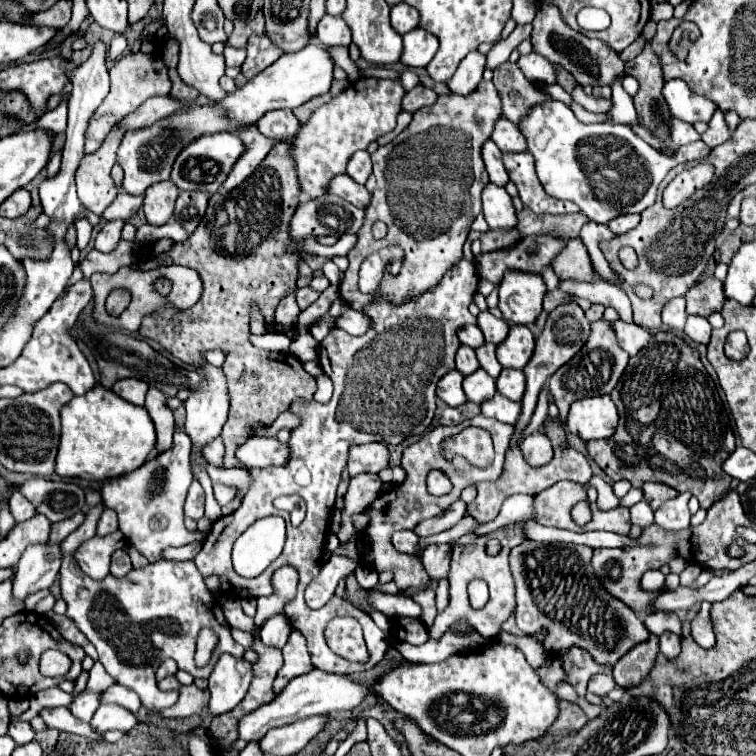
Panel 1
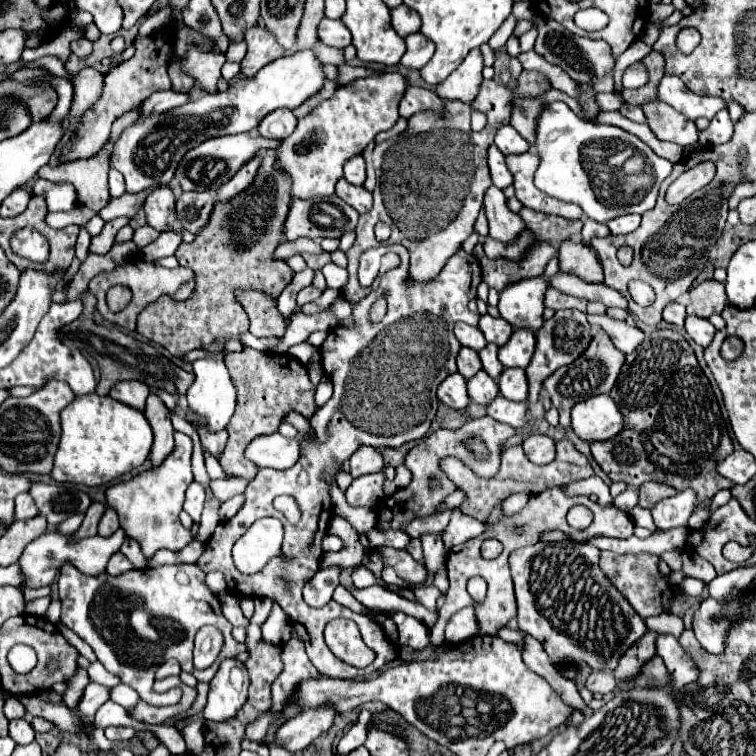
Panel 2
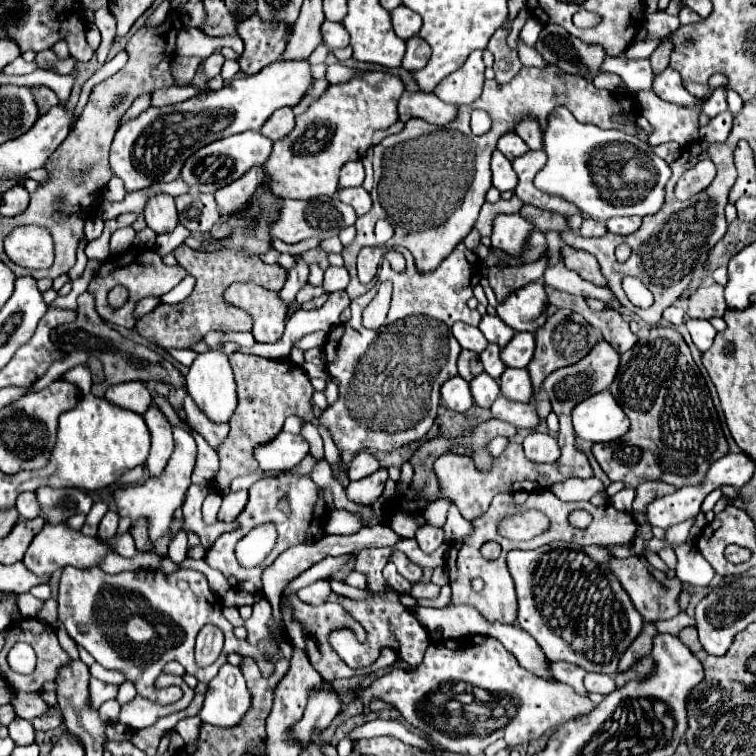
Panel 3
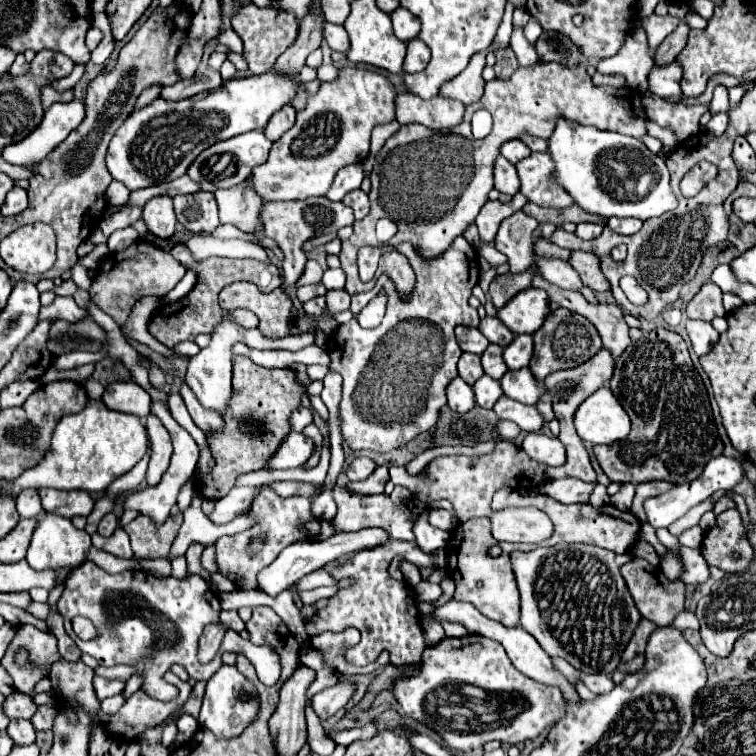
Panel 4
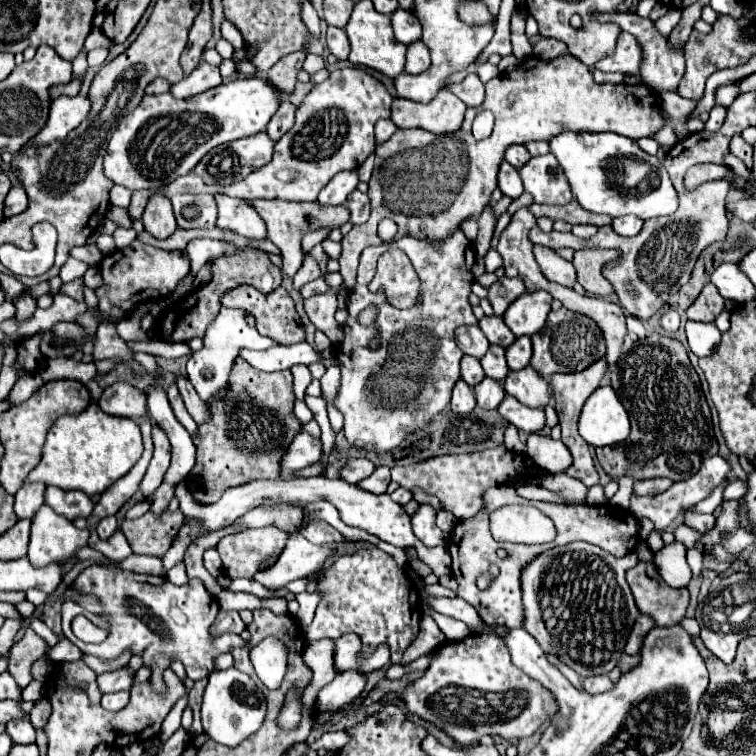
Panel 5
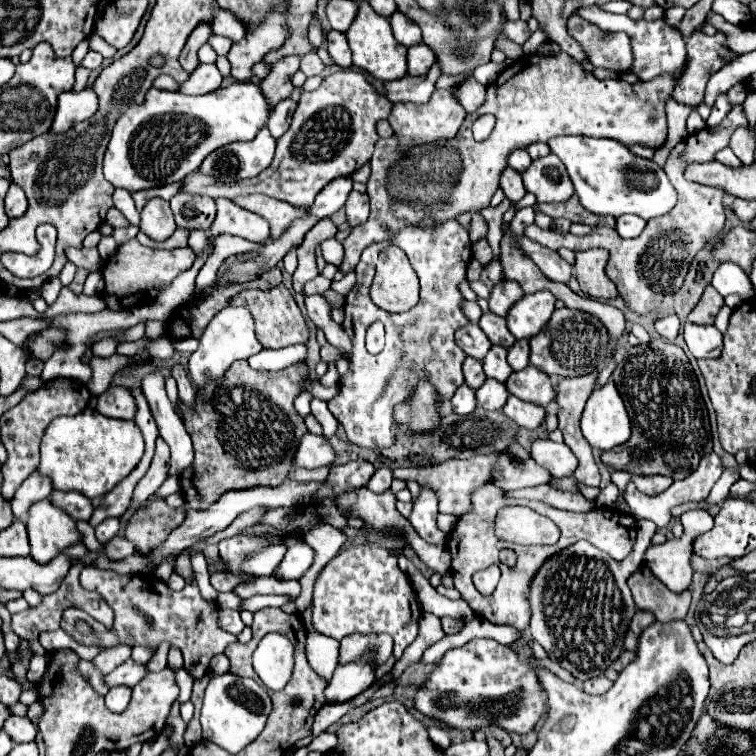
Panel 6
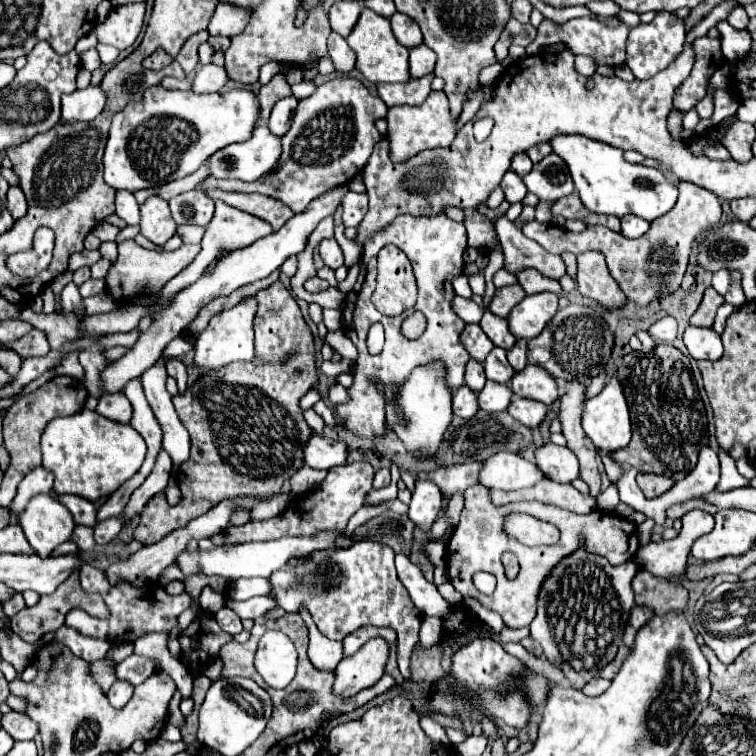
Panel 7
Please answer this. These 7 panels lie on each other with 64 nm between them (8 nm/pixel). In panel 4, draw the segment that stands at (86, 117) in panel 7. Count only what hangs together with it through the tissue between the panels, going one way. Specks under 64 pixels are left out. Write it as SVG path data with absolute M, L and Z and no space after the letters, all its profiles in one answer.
M84 100L52 104L44 114L42 124L22 142L6 146L2 158L10 164L20 166L44 160L48 152L52 152L84 120L84 114L86 114Z

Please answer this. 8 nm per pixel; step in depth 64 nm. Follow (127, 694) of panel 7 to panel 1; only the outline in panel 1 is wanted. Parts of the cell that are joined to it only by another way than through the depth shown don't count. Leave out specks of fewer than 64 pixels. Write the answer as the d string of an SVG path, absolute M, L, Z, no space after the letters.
M102 704L96 710L90 724L92 724L92 728L96 728L96 732L104 734L106 730L112 730L112 728L132 730L138 724L138 720L130 710L126 710L126 708L118 706L118 704Z

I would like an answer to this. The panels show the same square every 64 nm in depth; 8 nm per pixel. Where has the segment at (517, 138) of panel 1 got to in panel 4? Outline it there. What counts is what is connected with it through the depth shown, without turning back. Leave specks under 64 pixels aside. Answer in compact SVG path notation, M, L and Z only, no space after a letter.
M510 140L502 146L502 156L508 158L508 162L518 164L518 160L530 156L530 148L526 148L526 144L522 140Z

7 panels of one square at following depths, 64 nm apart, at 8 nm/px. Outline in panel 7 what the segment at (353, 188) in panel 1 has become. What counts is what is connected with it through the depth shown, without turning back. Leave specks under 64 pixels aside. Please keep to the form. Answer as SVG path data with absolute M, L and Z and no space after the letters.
M346 192L342 198L342 222L344 226L358 226L368 212L368 196L366 194L356 194L356 192Z

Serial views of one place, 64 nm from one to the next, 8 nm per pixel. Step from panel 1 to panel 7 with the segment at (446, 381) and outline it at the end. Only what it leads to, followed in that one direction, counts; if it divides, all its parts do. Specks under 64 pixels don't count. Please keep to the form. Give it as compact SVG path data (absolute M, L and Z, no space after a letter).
M460 386L454 392L452 408L454 408L456 416L460 416L460 418L472 418L478 412L478 398L476 398L476 394L468 386Z

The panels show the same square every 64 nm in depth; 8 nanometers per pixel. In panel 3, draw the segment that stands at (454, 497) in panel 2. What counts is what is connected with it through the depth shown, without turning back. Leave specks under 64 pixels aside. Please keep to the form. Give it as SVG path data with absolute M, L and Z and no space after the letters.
M441 498L429 504L422 511L422 515L429 525L442 528L446 522L448 510L452 503L448 498Z

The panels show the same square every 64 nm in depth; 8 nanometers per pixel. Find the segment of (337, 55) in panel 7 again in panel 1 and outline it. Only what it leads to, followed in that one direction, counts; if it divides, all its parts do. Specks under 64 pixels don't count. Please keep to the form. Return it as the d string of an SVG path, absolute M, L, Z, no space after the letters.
M324 16L318 22L318 30L316 30L316 38L324 44L324 46L350 46L350 28L346 26L346 22L340 16Z

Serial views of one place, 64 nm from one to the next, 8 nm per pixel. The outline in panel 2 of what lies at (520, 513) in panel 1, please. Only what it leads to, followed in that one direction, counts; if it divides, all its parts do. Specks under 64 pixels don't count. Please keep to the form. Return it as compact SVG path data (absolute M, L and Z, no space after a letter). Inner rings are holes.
M512 494L508 500L504 500L504 514L510 516L510 514L516 514L518 510L522 510L528 502L528 496L524 494ZM460 510L452 512L452 518L450 518L448 524L450 526L442 532L446 548L452 548L452 546L462 544L462 542L466 542L470 538L476 538L476 536L480 536L486 530L486 526L482 522L472 520L470 516L462 514Z

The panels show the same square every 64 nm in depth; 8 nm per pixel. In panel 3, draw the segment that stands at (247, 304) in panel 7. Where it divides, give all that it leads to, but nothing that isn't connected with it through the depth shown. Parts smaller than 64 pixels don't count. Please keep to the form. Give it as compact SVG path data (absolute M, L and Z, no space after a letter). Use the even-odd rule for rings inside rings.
M312 332L312 334L306 334L302 336L300 340L294 342L294 348L300 348L300 350L310 350L310 348L316 348L316 346L322 346L324 340L326 340L326 332ZM216 344L208 352L202 352L196 356L192 362L188 374L186 374L186 390L194 398L194 402L204 408L204 412L214 420L214 422L228 422L230 416L234 414L236 408L236 384L234 384L234 374L230 370L228 354L222 352L222 344Z

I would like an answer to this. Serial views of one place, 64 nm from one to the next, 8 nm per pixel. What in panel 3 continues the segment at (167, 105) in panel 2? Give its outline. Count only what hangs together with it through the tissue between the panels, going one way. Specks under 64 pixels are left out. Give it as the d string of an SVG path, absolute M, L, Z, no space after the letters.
M188 84L188 86L170 86L170 88L160 88L152 94L152 106L166 106L166 104L178 104L184 102L192 96L198 94L198 86Z

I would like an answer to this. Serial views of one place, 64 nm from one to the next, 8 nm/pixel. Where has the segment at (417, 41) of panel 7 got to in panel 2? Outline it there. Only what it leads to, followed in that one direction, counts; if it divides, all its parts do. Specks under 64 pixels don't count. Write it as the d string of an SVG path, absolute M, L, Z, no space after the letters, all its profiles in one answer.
M400 4L398 8L392 10L392 28L406 38L408 34L414 34L420 30L420 14L406 4Z

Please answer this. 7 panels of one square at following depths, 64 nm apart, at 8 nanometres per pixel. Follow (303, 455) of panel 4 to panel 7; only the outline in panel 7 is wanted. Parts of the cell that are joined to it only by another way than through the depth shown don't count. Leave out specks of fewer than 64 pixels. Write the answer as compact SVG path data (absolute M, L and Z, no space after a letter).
M314 434L304 448L304 462L310 468L330 470L334 466L344 466L346 458L348 458L348 444L342 438L334 440Z

